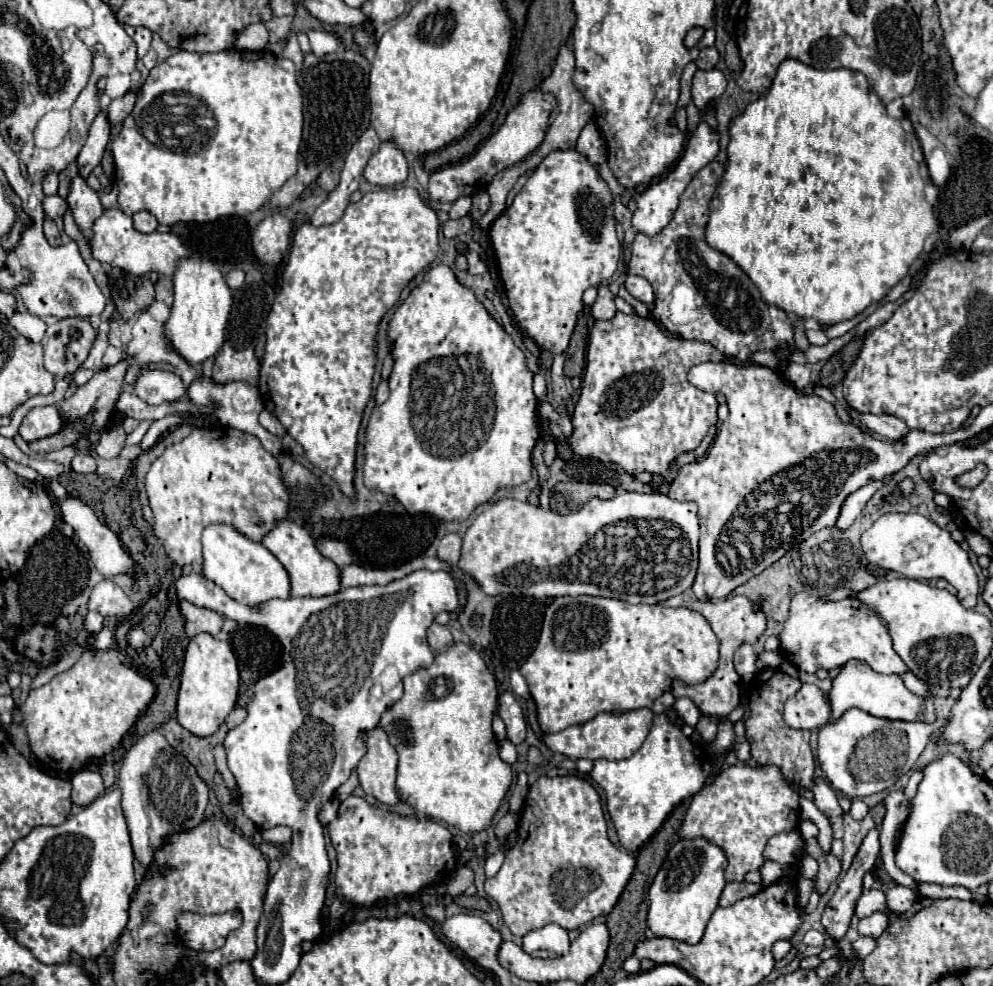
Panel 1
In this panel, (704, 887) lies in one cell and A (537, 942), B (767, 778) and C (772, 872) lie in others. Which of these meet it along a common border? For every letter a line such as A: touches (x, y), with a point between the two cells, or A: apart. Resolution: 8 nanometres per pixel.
A: apart
B: touches (714, 844)
C: apart

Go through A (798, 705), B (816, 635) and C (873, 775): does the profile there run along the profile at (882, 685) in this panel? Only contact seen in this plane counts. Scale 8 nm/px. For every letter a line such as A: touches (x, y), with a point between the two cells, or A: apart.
A: touches (830, 708)
B: touches (870, 667)
C: touches (875, 716)

